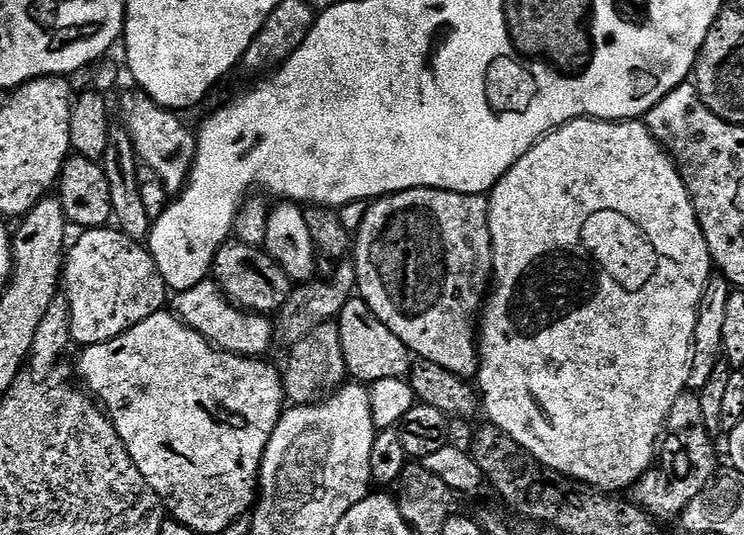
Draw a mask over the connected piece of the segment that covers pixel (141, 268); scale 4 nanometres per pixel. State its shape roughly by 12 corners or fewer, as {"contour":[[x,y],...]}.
{"contour":[[79,233],[62,288],[72,340],[105,344],[166,304],[152,253]]}

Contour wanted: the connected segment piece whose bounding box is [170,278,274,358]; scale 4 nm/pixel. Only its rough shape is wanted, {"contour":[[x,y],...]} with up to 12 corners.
{"contour":[[215,279],[175,293],[171,311],[224,352],[260,358],[273,321],[228,301]]}

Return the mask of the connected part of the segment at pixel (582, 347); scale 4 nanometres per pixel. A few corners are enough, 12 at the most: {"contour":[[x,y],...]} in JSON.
{"contour":[[640,120],[492,187],[478,396],[608,494],[688,388],[712,256]]}

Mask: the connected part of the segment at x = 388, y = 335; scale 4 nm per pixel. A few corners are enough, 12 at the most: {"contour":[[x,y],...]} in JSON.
{"contour":[[359,298],[338,317],[348,376],[409,375],[407,346]]}

